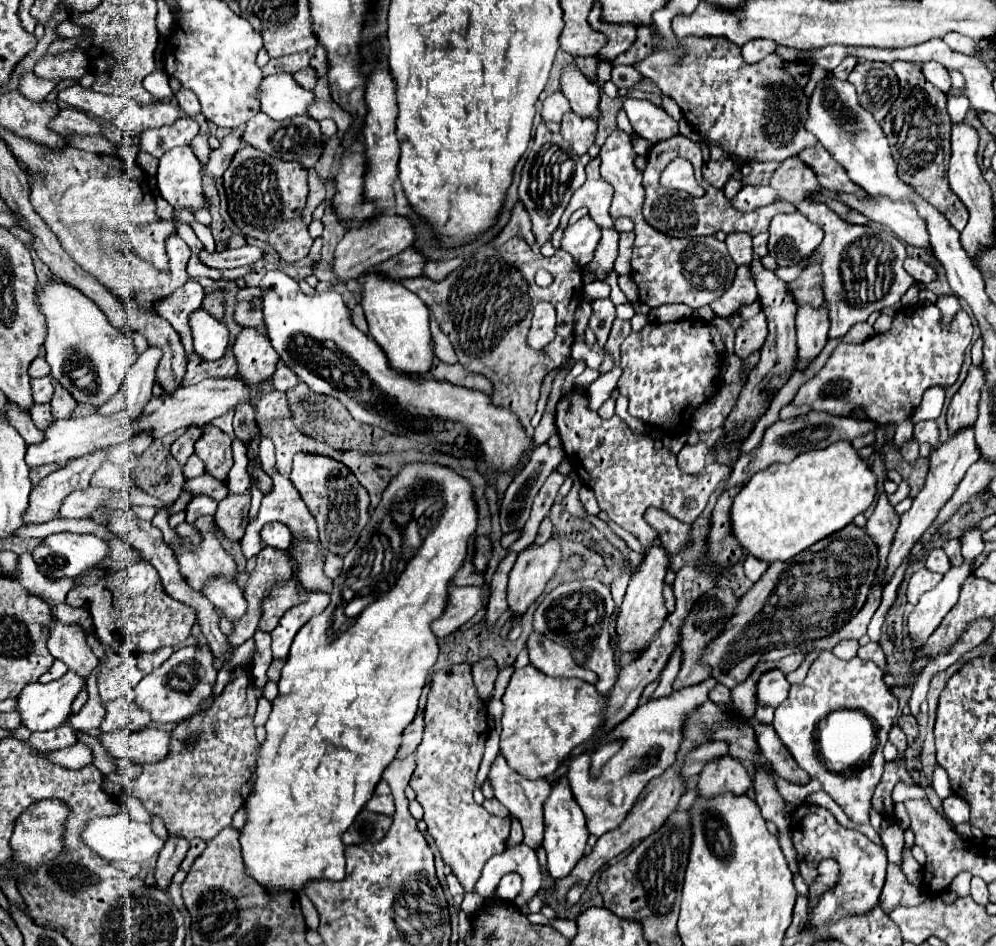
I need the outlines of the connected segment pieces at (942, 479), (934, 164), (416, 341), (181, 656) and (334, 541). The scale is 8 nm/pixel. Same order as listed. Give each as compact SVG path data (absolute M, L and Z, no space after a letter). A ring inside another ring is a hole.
M965 428L963 432L959 432L959 436L949 438L939 450L935 450L931 454L931 468L929 468L929 476L927 482L923 486L923 490L915 496L913 506L909 512L905 512L901 516L901 524L897 528L891 552L889 552L889 568L885 572L885 580L891 580L893 570L903 562L903 558L907 556L907 552L915 546L915 540L919 540L919 536L931 526L931 520L935 520L939 508L951 498L951 494L955 492L955 488L959 486L959 482L963 480L967 468L971 464L975 464L979 460L979 448L975 448L975 436L973 436L973 428Z
M893 62L891 66L899 78L901 94L881 122L881 128L889 140L897 174L901 182L909 184L923 200L935 206L955 230L961 232L967 222L967 210L947 184L947 164L951 158L951 120L947 114L947 96L923 76L919 64Z
M361 274L357 278L363 288L363 310L369 324L369 334L385 352L389 368L397 374L423 378L429 376L433 366L433 346L429 332L429 310L427 306L399 282L393 282L381 274Z
M187 646L173 652L169 660L135 686L135 702L139 708L149 712L155 722L181 722L191 714L197 714L199 704L213 694L215 678L217 670L213 668L213 654L209 648L197 650L195 646Z
M299 454L293 462L291 482L299 490L309 512L319 526L319 542L327 552L335 556L347 556L347 552L357 544L363 528L369 522L369 494L355 480L355 476L339 462L325 456Z

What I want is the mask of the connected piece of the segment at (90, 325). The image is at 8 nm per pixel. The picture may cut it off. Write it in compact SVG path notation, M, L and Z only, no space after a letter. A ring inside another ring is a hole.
M49 278L45 284L39 284L35 296L37 296L39 312L45 316L47 334L43 346L45 346L45 360L51 366L51 376L59 384L63 384L77 402L99 408L111 398L111 394L115 394L121 388L127 374L127 366L131 366L137 360L137 352L131 338L127 338L121 330L111 326L107 316L97 308L97 304L93 304L85 294L81 294L77 288L65 282Z

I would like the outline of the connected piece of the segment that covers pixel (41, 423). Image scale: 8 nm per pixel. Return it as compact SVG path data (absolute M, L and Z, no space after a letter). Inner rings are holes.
M33 404L33 408L31 408L31 418L33 418L33 424L35 424L39 430L47 430L47 428L55 422L49 404Z

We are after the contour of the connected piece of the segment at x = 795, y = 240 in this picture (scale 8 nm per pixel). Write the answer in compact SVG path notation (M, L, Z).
M801 212L777 214L769 226L769 254L779 266L807 260L823 240L823 230Z

